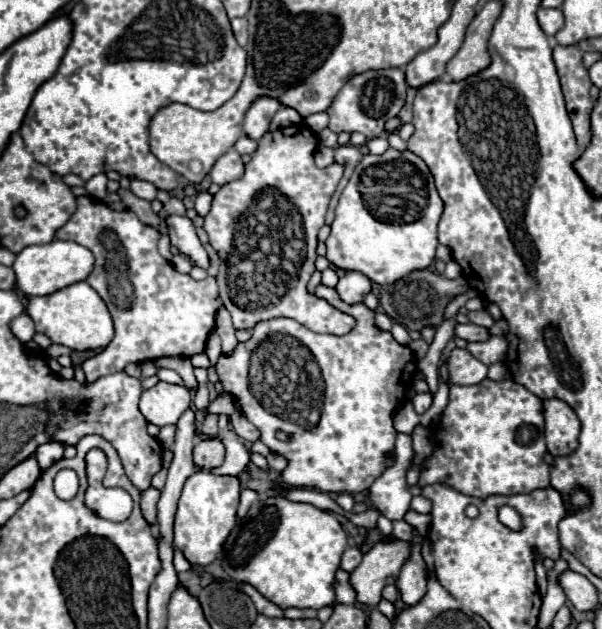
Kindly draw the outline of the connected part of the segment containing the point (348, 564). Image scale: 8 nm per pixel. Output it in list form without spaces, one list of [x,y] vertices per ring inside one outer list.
[[[348,548],[348,550],[342,554],[342,564],[340,564],[340,568],[346,570],[346,572],[352,572],[352,570],[360,564],[360,560],[362,560],[360,548]]]

